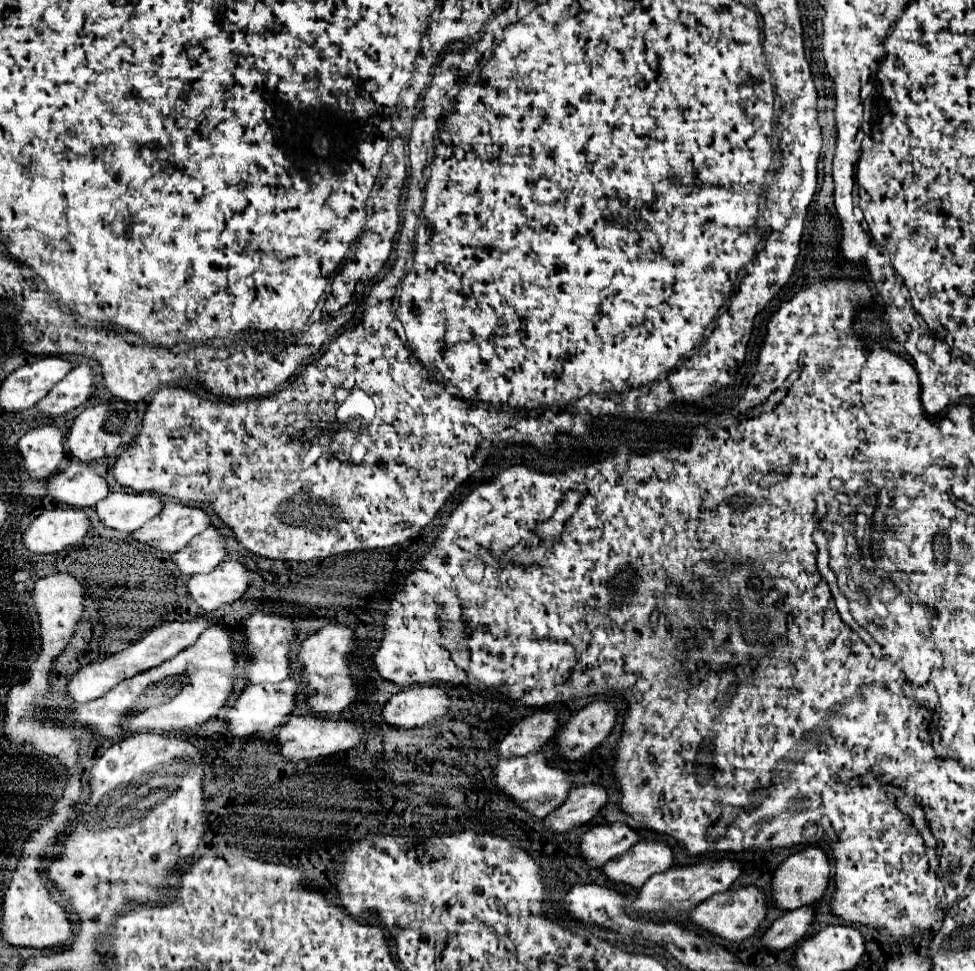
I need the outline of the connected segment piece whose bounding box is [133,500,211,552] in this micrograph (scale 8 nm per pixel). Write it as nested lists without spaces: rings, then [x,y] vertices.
[[[167,500],[161,514],[135,530],[133,538],[165,552],[179,552],[193,536],[205,532],[209,526],[211,518],[203,508]]]

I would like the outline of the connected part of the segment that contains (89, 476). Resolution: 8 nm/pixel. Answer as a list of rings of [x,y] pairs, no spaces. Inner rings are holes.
[[[75,460],[67,470],[61,470],[47,482],[49,498],[55,504],[67,504],[73,508],[95,506],[101,498],[105,498],[111,490],[107,480],[97,474],[97,470],[87,464]]]

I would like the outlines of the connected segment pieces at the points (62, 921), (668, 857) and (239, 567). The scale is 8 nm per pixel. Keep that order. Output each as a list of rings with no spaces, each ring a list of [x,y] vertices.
[[[13,878],[3,898],[3,938],[13,946],[25,946],[35,950],[59,948],[73,934],[71,914],[59,906],[47,890],[45,878]]]
[[[641,840],[629,852],[609,860],[603,872],[613,882],[641,888],[649,876],[665,872],[673,866],[673,848],[663,840]]]
[[[225,560],[209,574],[193,574],[189,594],[205,610],[213,612],[223,604],[237,602],[251,582],[251,570],[239,560]]]

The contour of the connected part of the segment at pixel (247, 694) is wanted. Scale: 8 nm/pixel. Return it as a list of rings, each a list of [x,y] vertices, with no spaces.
[[[287,678],[279,684],[249,684],[243,690],[243,694],[237,698],[233,708],[225,714],[225,720],[227,720],[231,734],[237,738],[265,736],[265,734],[271,734],[275,728],[281,728],[295,708],[297,694],[299,694],[301,686],[303,686],[303,682],[299,682],[295,678]]]

